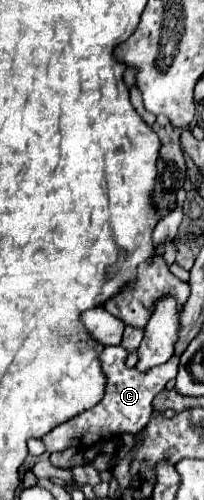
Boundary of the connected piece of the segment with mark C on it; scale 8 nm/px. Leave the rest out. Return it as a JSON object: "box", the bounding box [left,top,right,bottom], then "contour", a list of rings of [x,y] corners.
{"box":[42,345,178,453],"contour":[[[122,345],[104,347],[104,351],[100,353],[102,369],[104,369],[106,379],[108,379],[104,399],[98,405],[94,405],[94,409],[72,417],[70,421],[58,425],[48,435],[44,435],[42,441],[44,441],[48,453],[64,451],[68,447],[76,447],[78,451],[84,451],[84,449],[92,447],[92,443],[116,439],[122,433],[134,433],[136,435],[138,431],[142,431],[148,425],[148,421],[152,417],[152,399],[166,387],[166,383],[170,379],[176,377],[178,357],[172,357],[170,361],[166,361],[160,367],[150,369],[148,373],[140,373],[136,369],[126,367],[126,357],[128,357],[128,351]]]}

